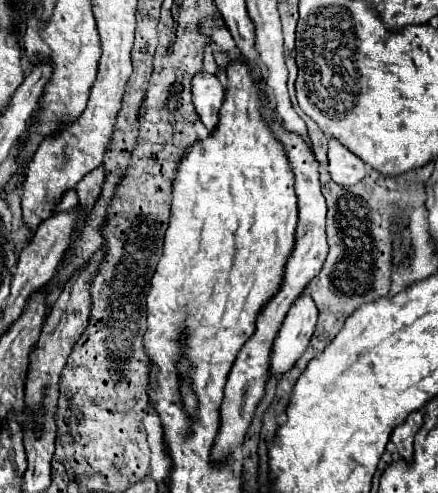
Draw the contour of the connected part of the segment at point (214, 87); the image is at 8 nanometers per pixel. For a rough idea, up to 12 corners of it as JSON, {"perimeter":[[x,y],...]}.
{"perimeter":[[195,76],[193,104],[209,132],[225,90],[217,76]]}

